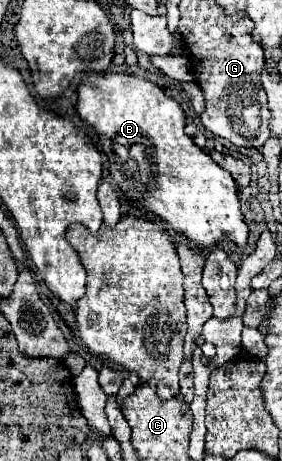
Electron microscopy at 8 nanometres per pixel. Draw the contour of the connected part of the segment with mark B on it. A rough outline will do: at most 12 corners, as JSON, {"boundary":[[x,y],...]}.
{"boundary":[[89,73],[113,181],[197,247],[249,231],[237,185],[155,83]]}

